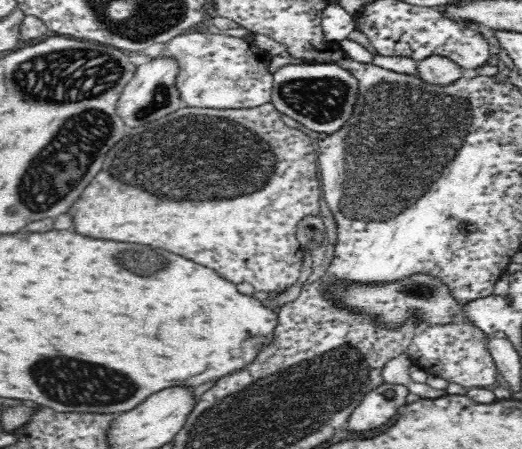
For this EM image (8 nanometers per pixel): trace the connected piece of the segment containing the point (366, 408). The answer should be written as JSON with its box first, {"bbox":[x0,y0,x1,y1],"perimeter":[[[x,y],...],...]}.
{"bbox":[349,382,409,433],"perimeter":[[[383,382],[363,396],[349,419],[349,427],[359,433],[379,429],[407,403],[409,393],[406,385]]]}

